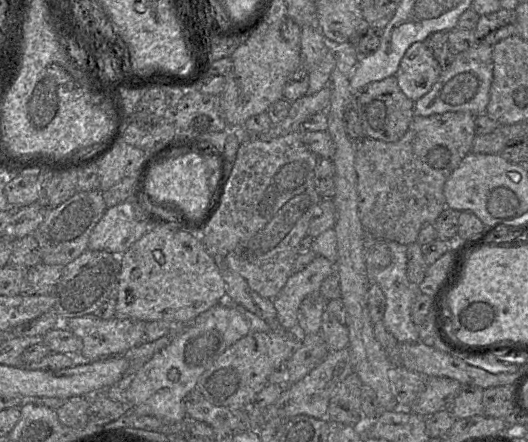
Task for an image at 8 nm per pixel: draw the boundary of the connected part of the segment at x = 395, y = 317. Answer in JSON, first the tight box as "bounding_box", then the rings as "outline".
{"bounding_box":[372,241,419,343],"outline":[[[394,241],[385,242],[392,254],[392,261],[386,268],[372,273],[372,282],[380,286],[386,298],[386,308],[381,322],[398,343],[416,343],[419,341],[418,326],[411,319],[411,307],[418,293],[418,285],[413,285],[407,276],[407,246]]]}

